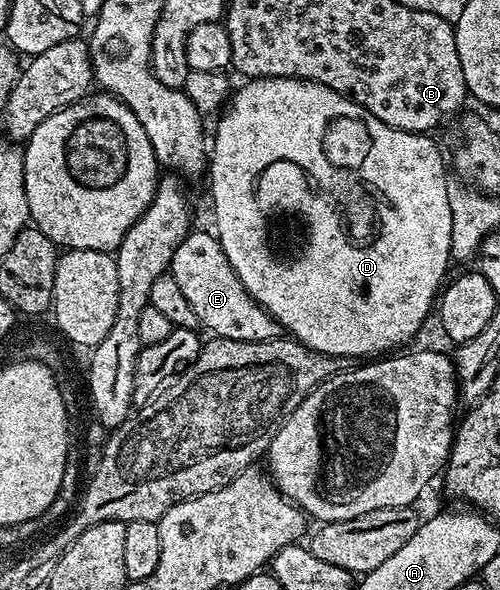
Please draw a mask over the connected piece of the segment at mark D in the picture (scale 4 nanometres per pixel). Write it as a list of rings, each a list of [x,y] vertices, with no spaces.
[[[251,78],[243,83],[239,90],[237,87],[233,91],[228,105],[217,119],[218,131],[212,134],[212,153],[208,158],[210,202],[214,205],[213,229],[240,284],[259,306],[263,306],[278,321],[289,337],[329,358],[370,360],[405,347],[402,345],[417,336],[426,317],[429,314],[431,317],[443,285],[442,277],[452,265],[452,215],[445,188],[448,170],[442,167],[442,154],[434,150],[431,135],[400,131],[389,126],[351,98],[345,98],[340,92],[319,82],[303,78]]]

